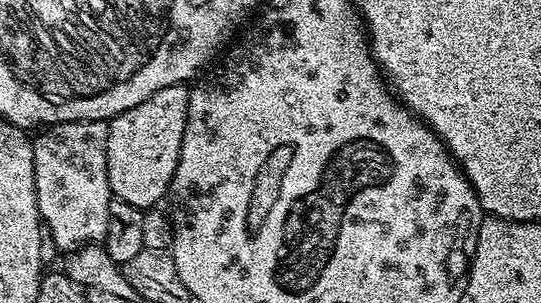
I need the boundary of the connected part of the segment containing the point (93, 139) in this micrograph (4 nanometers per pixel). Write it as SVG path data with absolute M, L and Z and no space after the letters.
M62 121L59 125L43 128L37 134L39 137L33 138L34 178L38 213L42 216L45 232L53 247L58 251L73 251L83 245L104 242L106 254L121 267L128 263L128 259L140 255L140 251L144 249L144 212L132 203L112 200L108 183L109 130L109 124L105 121Z

